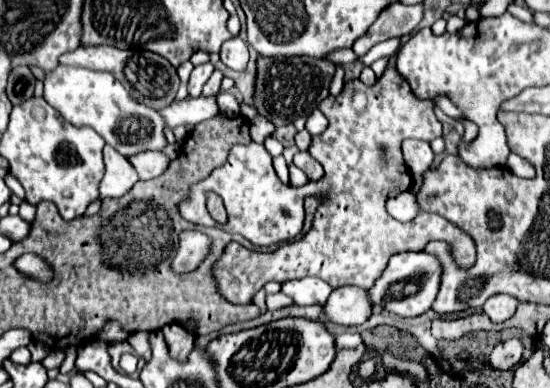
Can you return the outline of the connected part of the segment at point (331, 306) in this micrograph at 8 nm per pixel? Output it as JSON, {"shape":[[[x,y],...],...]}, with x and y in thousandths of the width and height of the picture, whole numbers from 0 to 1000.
{"shape":[[[647,737],[604,747],[585,794],[593,820],[618,840],[651,840],[673,814],[673,773],[665,753]]]}

